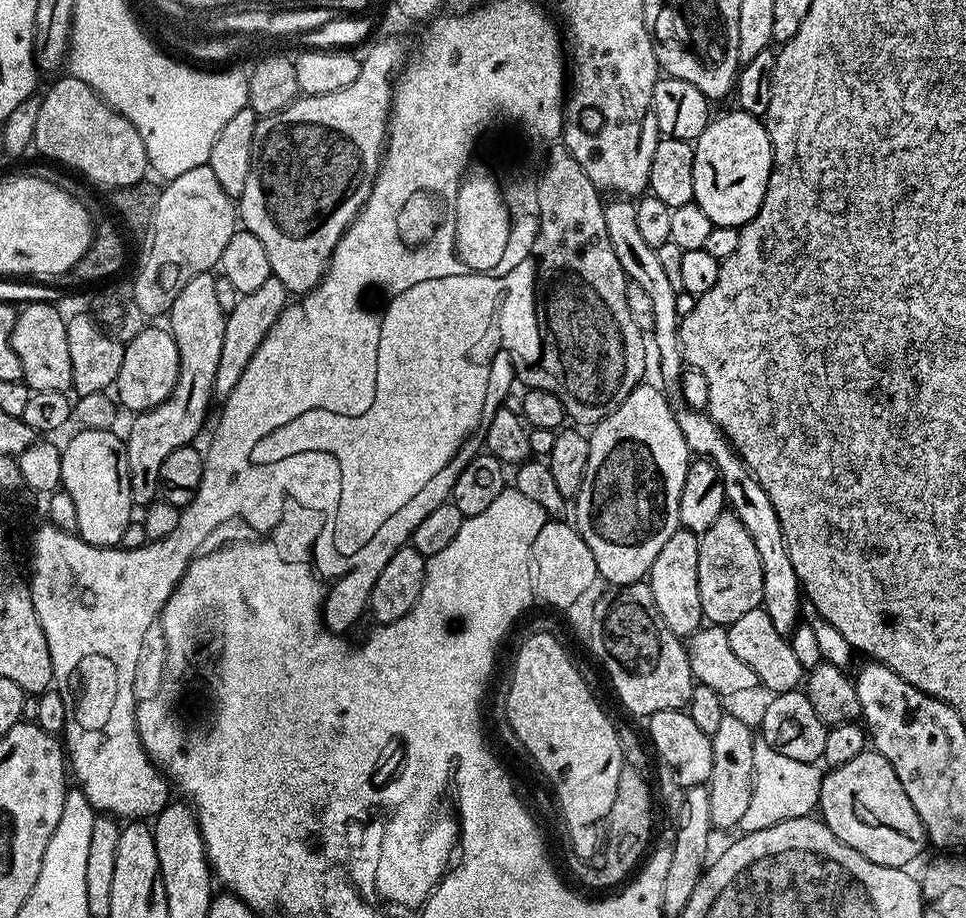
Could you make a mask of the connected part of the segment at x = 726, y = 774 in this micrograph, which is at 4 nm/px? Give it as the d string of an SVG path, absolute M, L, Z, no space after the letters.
M725 714L718 730L712 735L712 749L714 750L714 770L710 774L706 785L710 798L710 818L713 829L739 829L742 817L750 806L752 793L752 779L754 778L754 742L757 737L748 729L744 720L732 714Z

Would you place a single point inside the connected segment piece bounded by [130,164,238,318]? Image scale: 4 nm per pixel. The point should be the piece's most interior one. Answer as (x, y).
(194, 218)

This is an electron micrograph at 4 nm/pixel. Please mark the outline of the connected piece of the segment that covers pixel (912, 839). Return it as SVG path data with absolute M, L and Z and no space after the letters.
M866 750L858 754L858 758L850 758L850 762L825 771L824 781L820 783L818 816L834 834L834 838L858 850L858 854L870 858L870 862L878 862L878 866L907 869L908 863L918 859L920 851L928 844L922 818L918 818L918 810L914 810L906 790L902 790L902 782L898 782L894 766L890 766L890 762L886 762L886 758L874 750Z

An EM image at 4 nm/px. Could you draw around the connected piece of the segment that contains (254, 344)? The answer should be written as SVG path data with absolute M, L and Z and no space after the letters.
M268 276L266 282L258 286L258 289L245 292L241 295L230 312L225 315L221 357L218 360L217 373L214 378L213 393L220 398L228 396L242 373L249 365L254 351L262 344L263 338L269 333L270 327L287 307L290 294L285 290L282 282L276 276Z

